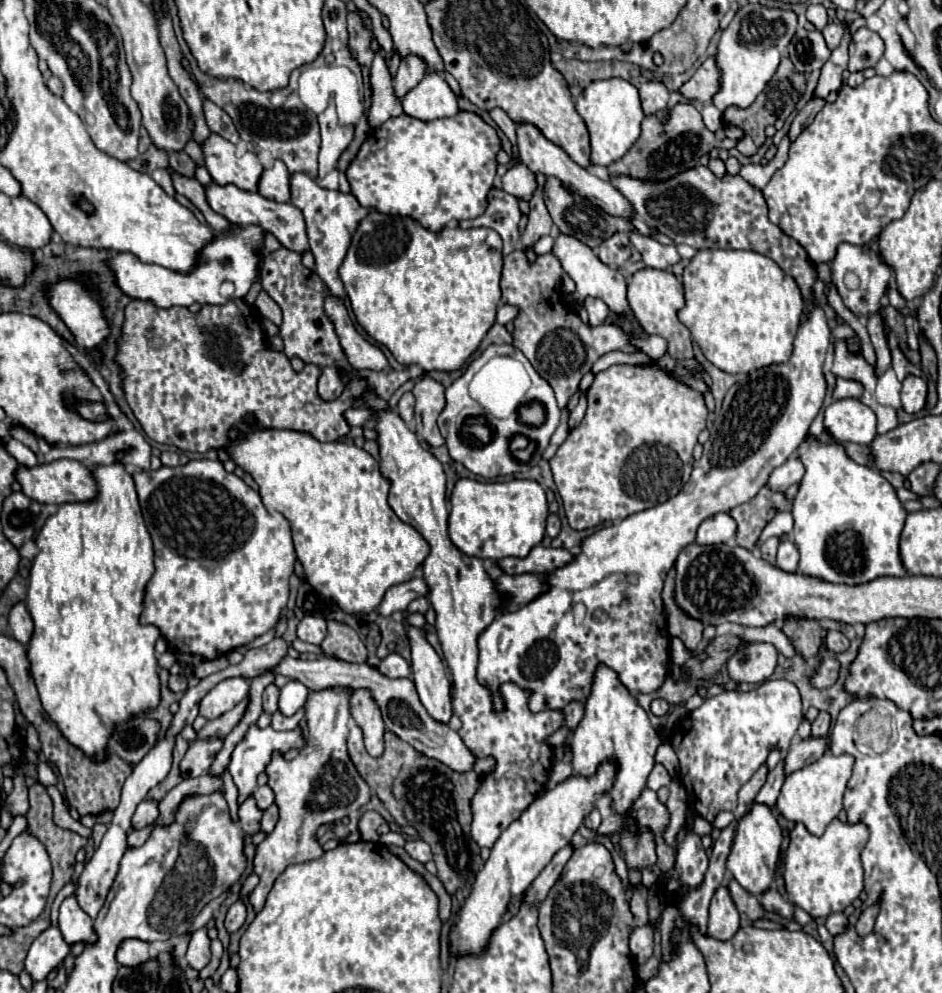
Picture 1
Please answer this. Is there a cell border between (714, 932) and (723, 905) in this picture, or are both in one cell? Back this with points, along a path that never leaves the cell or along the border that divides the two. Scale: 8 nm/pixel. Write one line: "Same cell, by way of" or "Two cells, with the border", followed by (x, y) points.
Same cell, by way of (716, 919)

